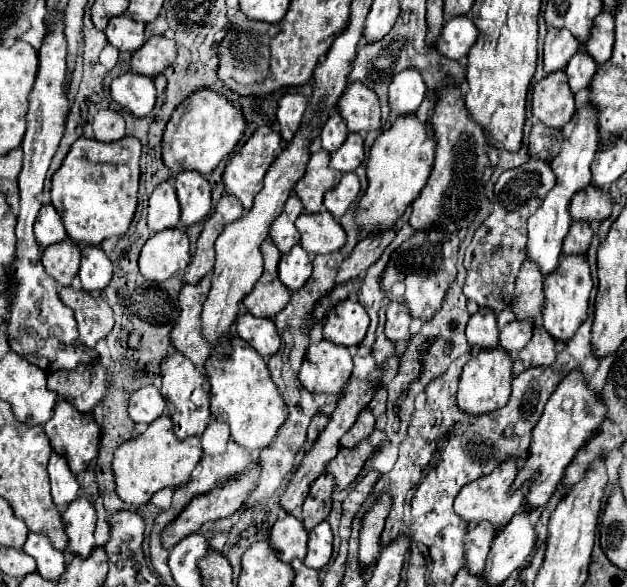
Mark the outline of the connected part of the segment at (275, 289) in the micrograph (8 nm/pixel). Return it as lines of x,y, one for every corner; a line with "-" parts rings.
265,240
261,244
261,254
265,260
265,270
253,292
245,298
245,306
247,312
257,318
273,318
279,310
285,308
291,292
281,284
281,280
277,280
277,260
281,258
277,246
271,240

